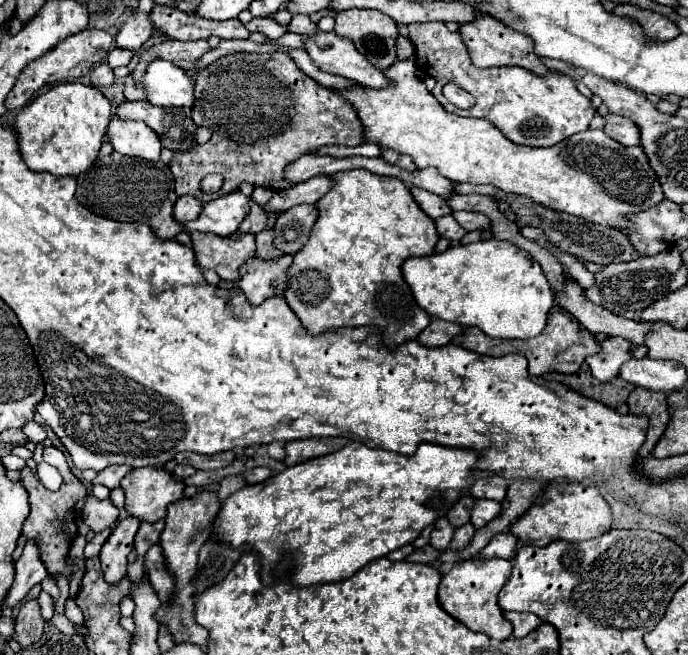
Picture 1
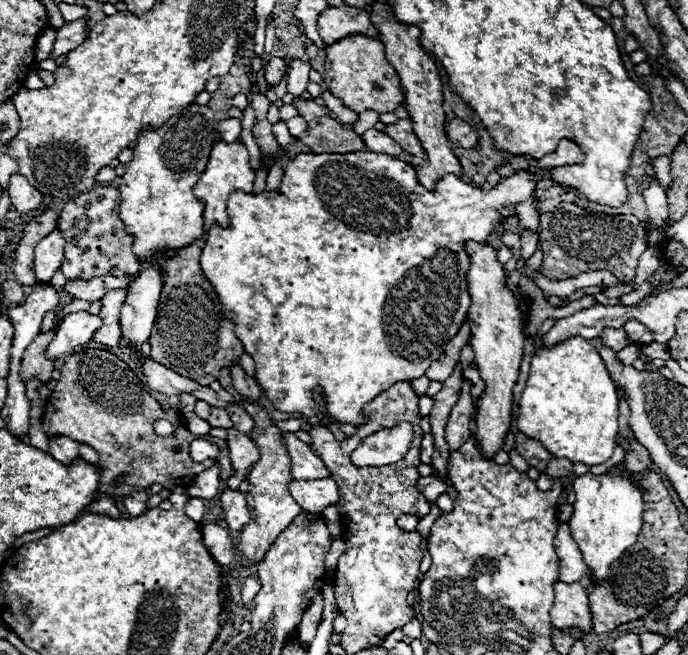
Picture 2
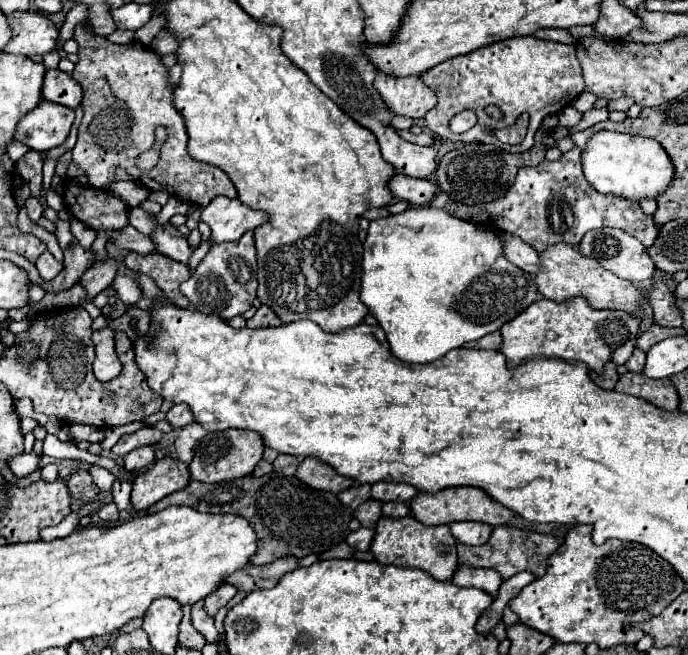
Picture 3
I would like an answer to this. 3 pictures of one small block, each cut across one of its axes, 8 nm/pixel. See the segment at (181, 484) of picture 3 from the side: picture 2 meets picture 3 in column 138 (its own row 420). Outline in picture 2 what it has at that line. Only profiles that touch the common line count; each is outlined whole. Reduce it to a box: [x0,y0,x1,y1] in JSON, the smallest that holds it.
[464,242,524,458]

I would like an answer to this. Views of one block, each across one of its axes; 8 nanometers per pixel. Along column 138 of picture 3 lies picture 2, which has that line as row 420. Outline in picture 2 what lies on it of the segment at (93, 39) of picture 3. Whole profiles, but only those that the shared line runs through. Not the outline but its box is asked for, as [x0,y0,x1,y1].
[42,348,210,498]

